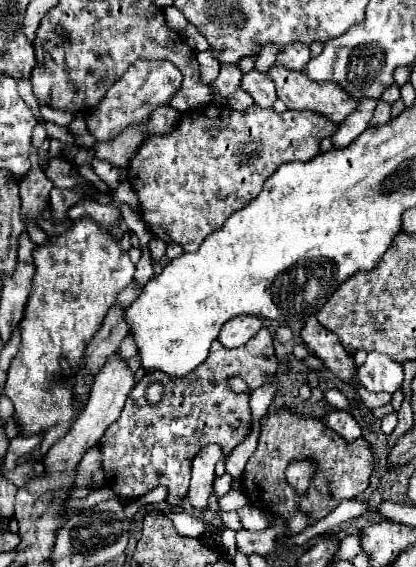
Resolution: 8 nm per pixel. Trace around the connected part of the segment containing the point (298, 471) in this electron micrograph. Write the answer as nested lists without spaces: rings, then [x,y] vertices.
[[[300,460],[300,462],[292,462],[286,470],[288,482],[292,484],[292,488],[296,488],[296,492],[304,492],[310,486],[312,474],[316,470],[316,464],[312,460]]]

